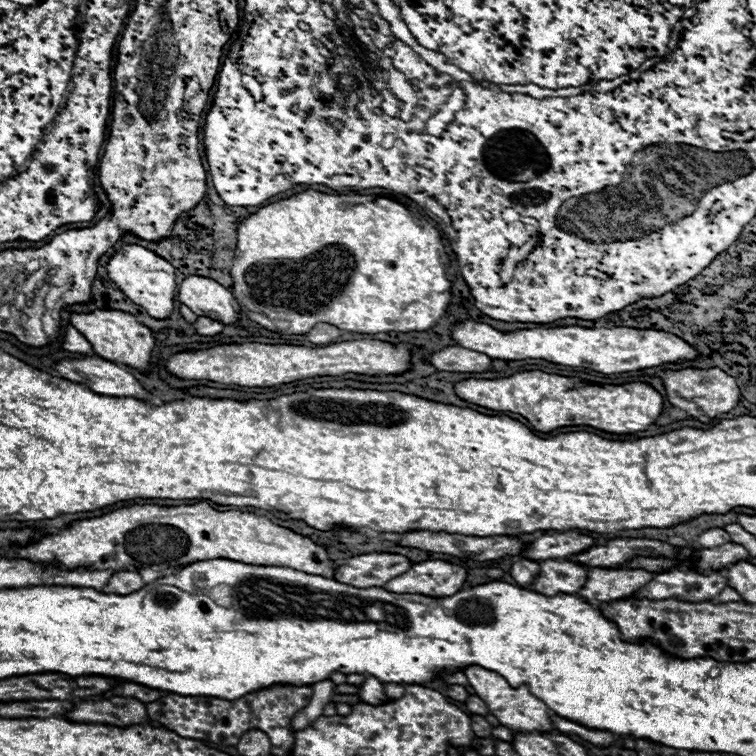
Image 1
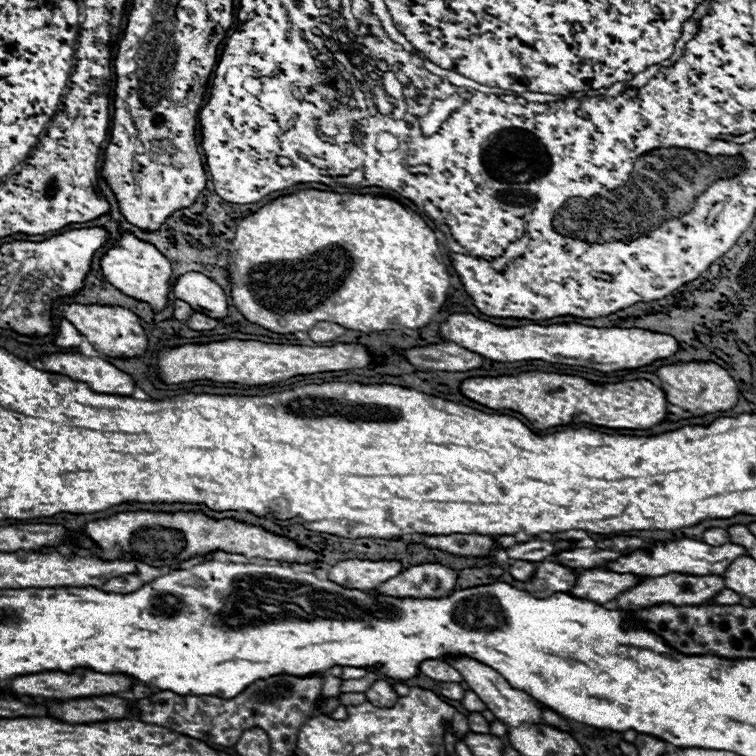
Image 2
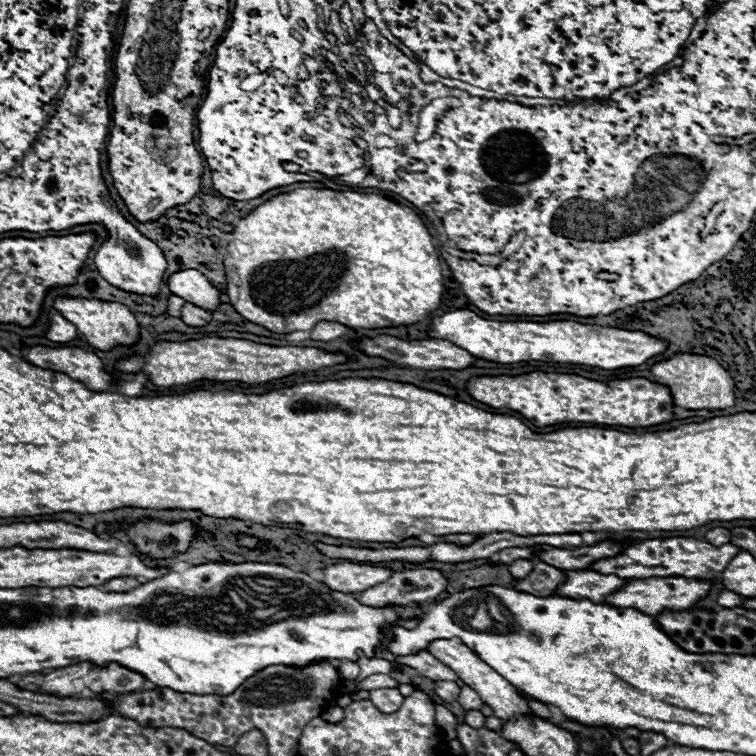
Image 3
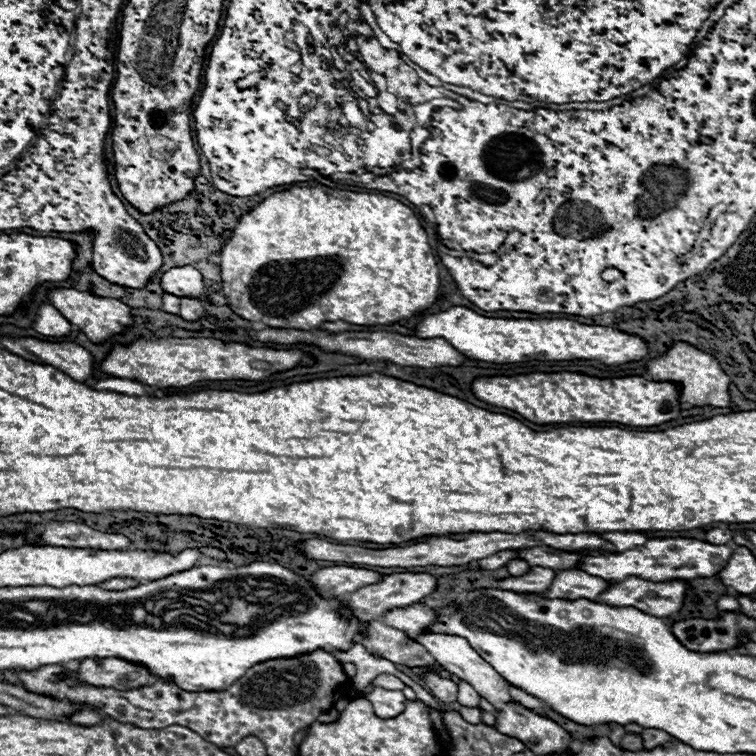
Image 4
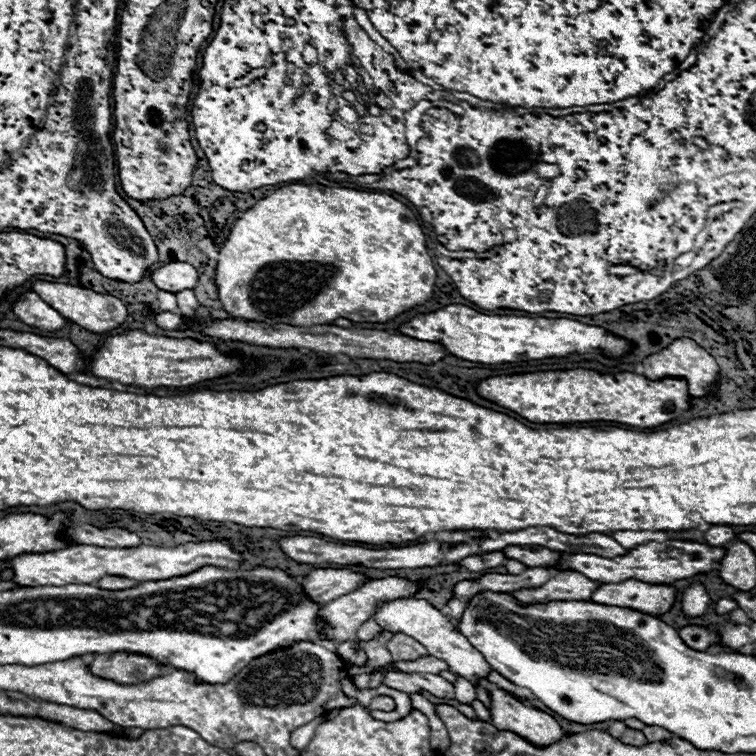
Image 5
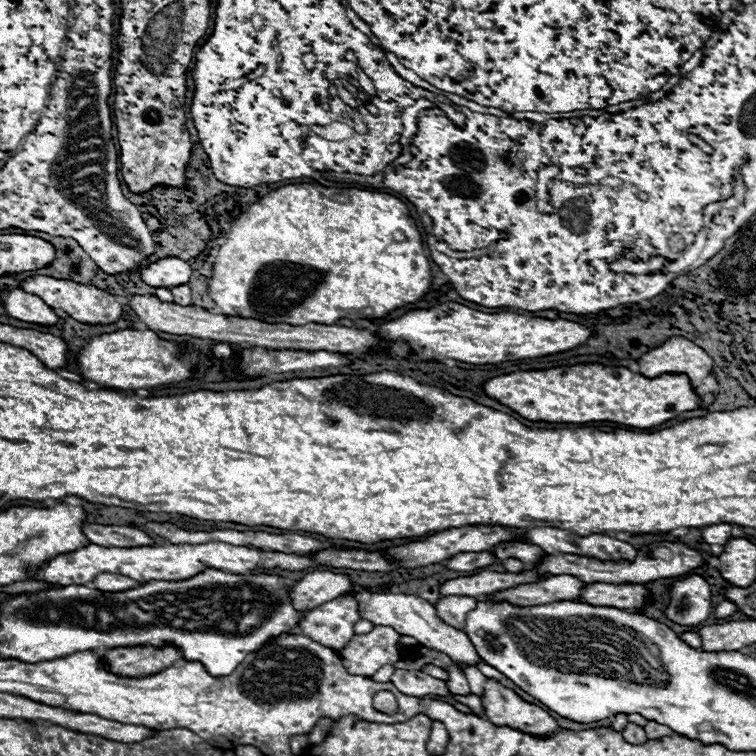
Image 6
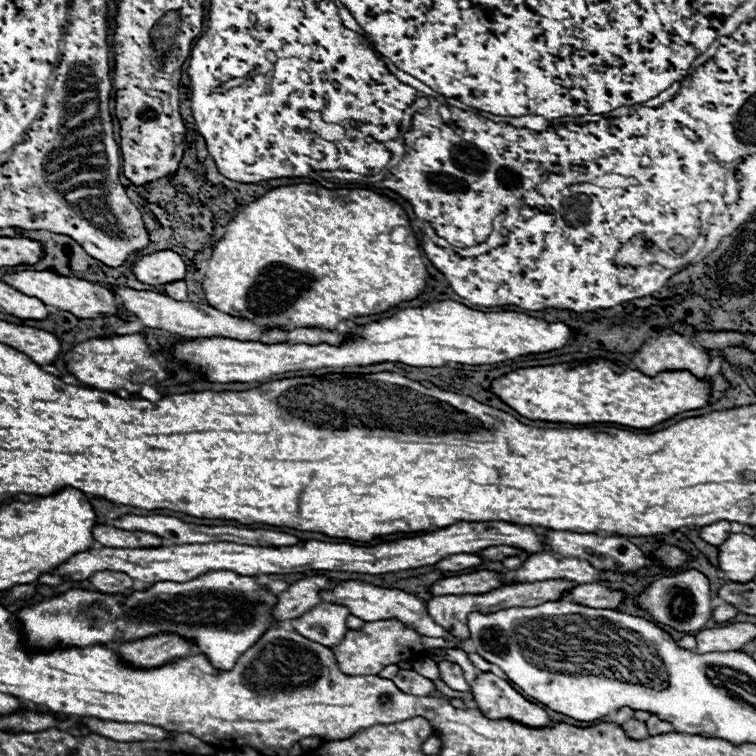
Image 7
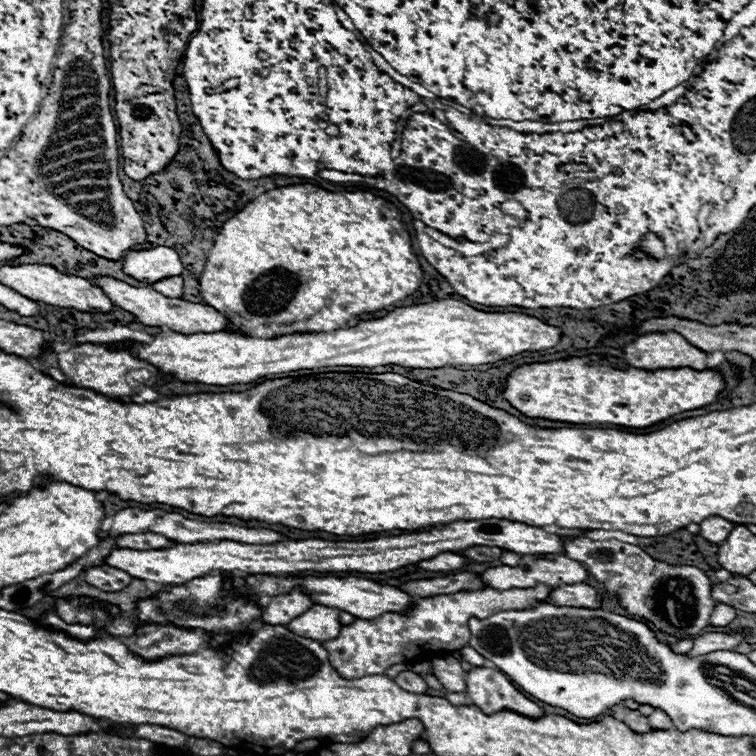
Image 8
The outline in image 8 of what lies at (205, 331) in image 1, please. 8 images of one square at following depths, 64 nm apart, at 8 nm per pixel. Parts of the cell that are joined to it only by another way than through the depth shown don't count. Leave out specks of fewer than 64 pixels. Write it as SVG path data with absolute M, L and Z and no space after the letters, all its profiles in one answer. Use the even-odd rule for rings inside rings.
M170 276L170 278L162 278L162 280L154 282L152 288L154 290L160 290L160 294L164 294L164 296L180 298L182 296L182 288L184 288L184 282L182 282L182 276Z

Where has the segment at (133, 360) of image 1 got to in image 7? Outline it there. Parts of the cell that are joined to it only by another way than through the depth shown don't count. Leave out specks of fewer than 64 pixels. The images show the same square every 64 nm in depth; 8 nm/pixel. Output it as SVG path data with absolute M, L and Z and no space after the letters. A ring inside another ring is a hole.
M20 270L20 272L6 272L2 276L2 280L20 290L22 294L40 298L46 306L56 306L60 310L72 312L78 318L98 318L98 316L112 316L116 314L116 306L118 302L114 300L112 292L106 290L104 286L80 280L80 278L72 278L72 276L60 276L52 270Z

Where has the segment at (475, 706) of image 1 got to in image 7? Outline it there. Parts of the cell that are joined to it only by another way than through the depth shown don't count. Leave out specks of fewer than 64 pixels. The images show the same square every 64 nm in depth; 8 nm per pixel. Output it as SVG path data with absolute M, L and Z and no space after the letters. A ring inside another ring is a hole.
M442 660L442 662L438 662L438 670L440 670L440 680L448 688L452 688L456 692L470 692L470 686L468 686L468 682L462 674L462 668L458 664Z

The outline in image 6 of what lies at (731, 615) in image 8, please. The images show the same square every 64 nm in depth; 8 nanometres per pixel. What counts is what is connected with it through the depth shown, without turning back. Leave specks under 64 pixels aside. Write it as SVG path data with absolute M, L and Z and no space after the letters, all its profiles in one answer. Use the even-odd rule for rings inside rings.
M728 600L720 602L720 604L716 606L716 610L714 610L716 618L728 618L728 616L732 616L734 612L738 612L738 606L736 606L734 602L728 602Z

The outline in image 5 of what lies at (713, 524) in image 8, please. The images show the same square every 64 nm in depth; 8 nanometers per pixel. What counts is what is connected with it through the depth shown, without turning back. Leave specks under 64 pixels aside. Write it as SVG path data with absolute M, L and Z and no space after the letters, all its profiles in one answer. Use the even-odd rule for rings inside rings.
M710 526L704 532L706 544L710 546L726 546L728 542L734 540L734 530L730 526Z

